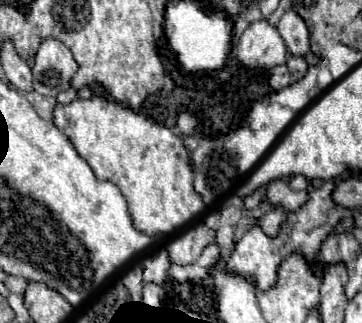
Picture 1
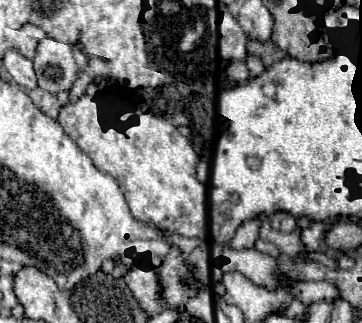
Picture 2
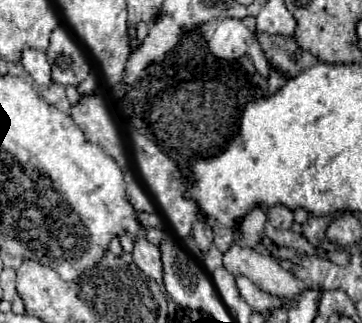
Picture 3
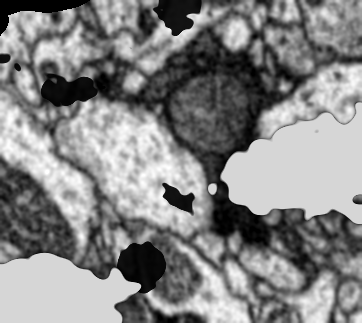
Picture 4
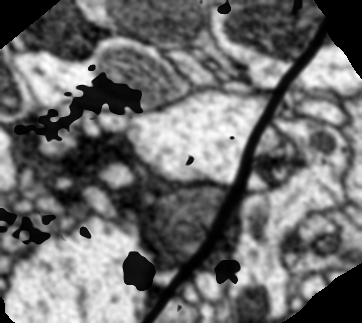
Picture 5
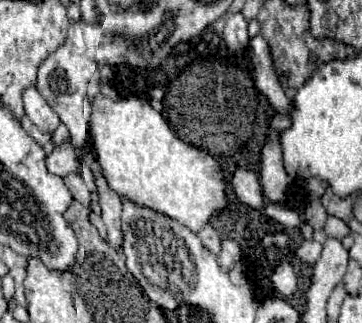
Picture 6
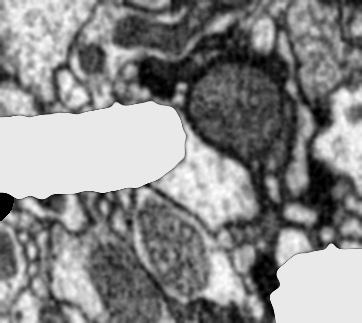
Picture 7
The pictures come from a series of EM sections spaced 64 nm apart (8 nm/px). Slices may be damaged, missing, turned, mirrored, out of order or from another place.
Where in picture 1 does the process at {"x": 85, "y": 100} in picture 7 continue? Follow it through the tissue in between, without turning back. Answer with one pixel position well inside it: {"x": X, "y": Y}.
{"x": 19, "y": 74}

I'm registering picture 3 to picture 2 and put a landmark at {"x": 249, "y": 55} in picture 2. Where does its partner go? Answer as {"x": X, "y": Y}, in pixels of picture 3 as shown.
{"x": 269, "y": 60}

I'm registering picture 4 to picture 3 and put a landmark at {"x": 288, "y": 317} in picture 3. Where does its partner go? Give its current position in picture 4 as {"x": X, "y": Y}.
{"x": 300, "y": 311}

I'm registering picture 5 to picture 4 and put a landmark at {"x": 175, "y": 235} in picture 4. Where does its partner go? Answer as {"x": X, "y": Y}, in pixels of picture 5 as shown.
{"x": 148, "y": 107}

